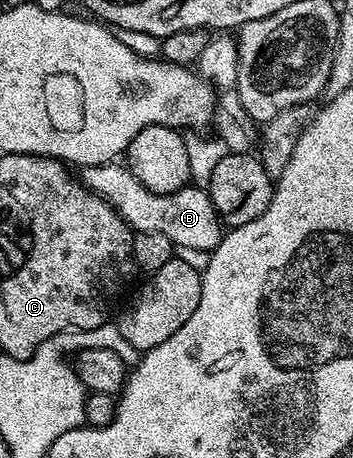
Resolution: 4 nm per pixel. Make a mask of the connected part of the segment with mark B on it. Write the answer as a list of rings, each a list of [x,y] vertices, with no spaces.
[[[116,160],[101,166],[83,167],[82,181],[99,198],[105,198],[135,233],[158,232],[166,236],[173,247],[198,248],[211,252],[226,233],[214,204],[208,199],[207,189],[200,189],[199,186],[189,184],[169,194],[152,192],[138,180],[138,176],[132,174],[127,165]]]

